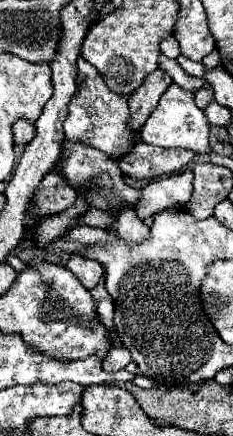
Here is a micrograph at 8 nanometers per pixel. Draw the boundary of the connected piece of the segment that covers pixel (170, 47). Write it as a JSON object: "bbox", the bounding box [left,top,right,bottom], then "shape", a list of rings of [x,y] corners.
{"bbox":[160,35,181,59],"shape":[[[169,35],[167,39],[164,39],[160,43],[160,51],[163,55],[171,57],[171,59],[177,59],[177,55],[181,53],[181,51],[179,51],[179,43],[177,43],[177,39],[175,39],[173,35]]]}

